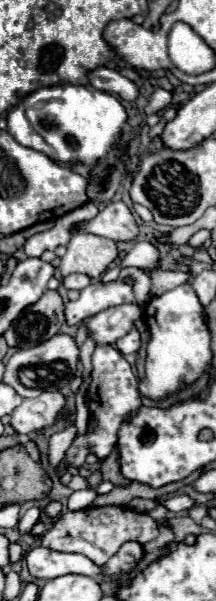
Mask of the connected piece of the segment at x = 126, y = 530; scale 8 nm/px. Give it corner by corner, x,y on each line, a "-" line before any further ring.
90,506
80,512
62,512
50,530
42,536
42,546
58,552
76,552
104,566
126,542
146,544
158,536
158,522
148,512
136,512
128,506

